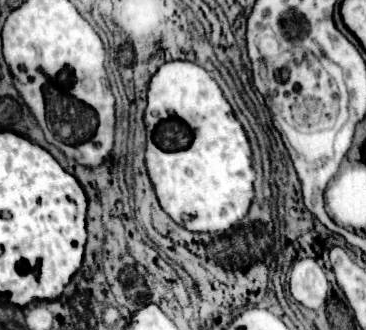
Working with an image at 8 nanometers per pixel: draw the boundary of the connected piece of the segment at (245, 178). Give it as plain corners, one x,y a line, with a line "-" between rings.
171,60
151,76
145,108
145,164
161,208
191,232
221,232
239,222
253,200
251,148
243,126
237,122
229,102
211,74
197,62

